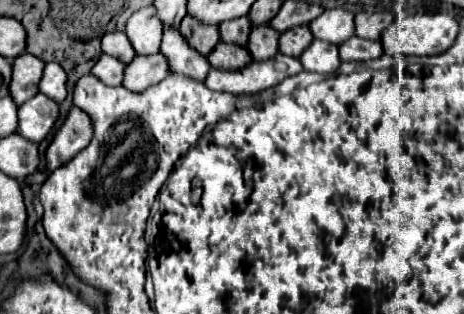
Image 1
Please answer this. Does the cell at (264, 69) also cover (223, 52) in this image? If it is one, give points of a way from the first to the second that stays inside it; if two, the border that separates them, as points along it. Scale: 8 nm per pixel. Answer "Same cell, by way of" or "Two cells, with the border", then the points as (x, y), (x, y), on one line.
Two cells, with the border (211, 67), (226, 70), (239, 70), (240, 68), (243, 68), (244, 66), (250, 64), (250, 62), (253, 60)

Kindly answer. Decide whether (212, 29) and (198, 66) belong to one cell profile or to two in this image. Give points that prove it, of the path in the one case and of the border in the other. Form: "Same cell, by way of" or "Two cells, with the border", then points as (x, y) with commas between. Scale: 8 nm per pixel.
Two cells, with the border (179, 26), (180, 32), (182, 36), (186, 37), (188, 44), (208, 57)

